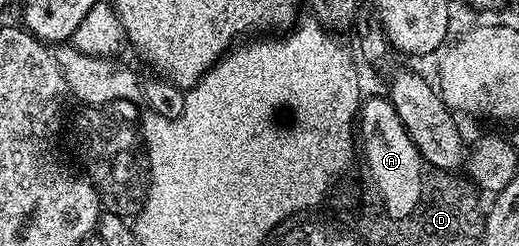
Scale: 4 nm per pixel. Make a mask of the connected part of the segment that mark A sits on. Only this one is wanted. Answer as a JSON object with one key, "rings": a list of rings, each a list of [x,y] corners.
{"rings":[[[366,96],[362,100],[359,116],[355,122],[355,137],[359,142],[359,153],[368,157],[370,173],[375,175],[391,213],[395,215],[407,213],[417,199],[419,147],[411,143],[411,135],[407,135],[405,124],[399,119],[388,96]]]}

